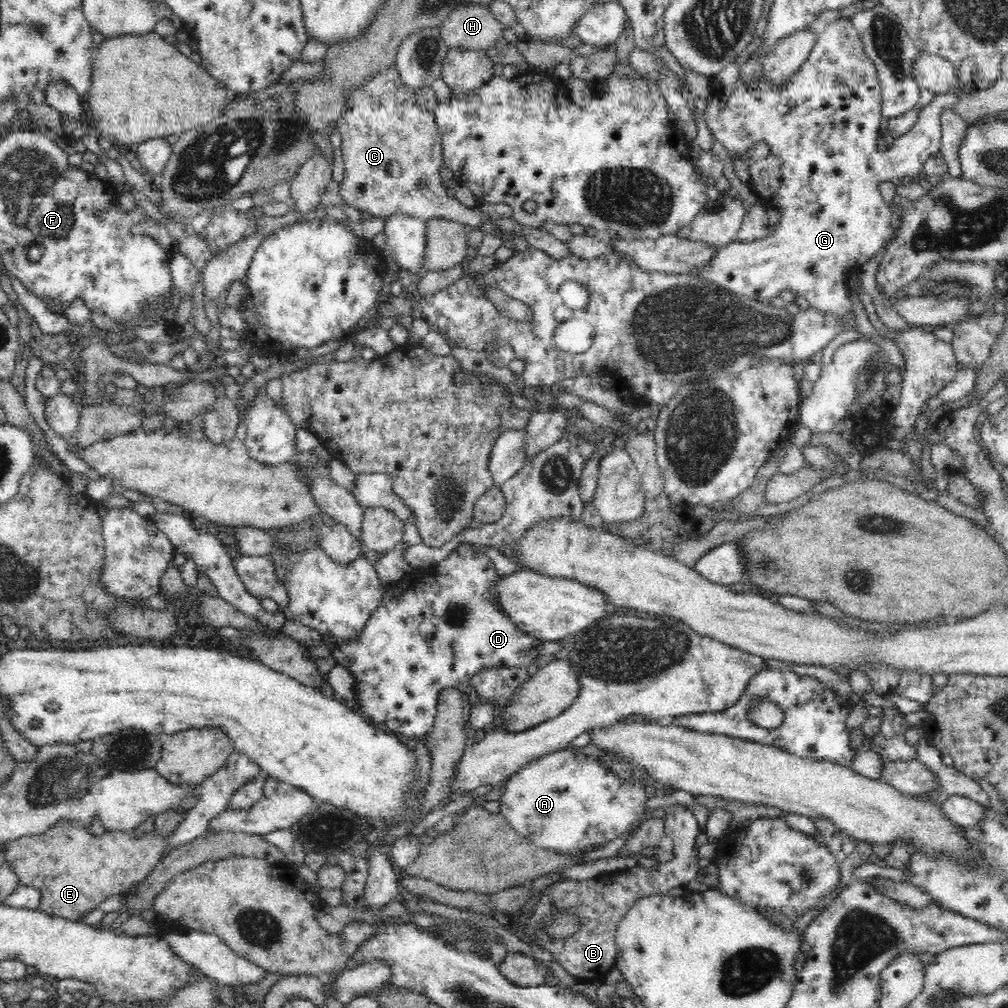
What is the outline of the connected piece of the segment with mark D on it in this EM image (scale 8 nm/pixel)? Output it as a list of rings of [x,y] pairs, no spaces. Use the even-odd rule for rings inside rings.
[[[464,542],[450,553],[447,560],[448,568],[436,566],[438,576],[428,578],[430,590],[426,592],[416,592],[415,572],[389,583],[360,636],[336,645],[331,652],[337,664],[349,669],[358,680],[362,713],[366,712],[376,724],[386,726],[388,733],[400,732],[414,739],[425,736],[435,723],[440,694],[448,688],[467,685],[475,674],[484,669],[507,666],[534,670],[540,666],[541,648],[545,641],[522,631],[497,606],[493,590],[500,574],[488,555],[478,551],[478,546]]]

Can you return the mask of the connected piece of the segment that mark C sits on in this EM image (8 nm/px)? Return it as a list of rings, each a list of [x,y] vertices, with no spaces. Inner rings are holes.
[[[394,65],[385,73],[378,73],[364,86],[353,86],[346,94],[345,112],[342,113],[338,126],[346,176],[342,186],[339,186],[338,194],[342,194],[346,204],[382,219],[402,213],[404,216],[419,217],[425,222],[438,217],[479,228],[480,224],[487,222],[486,216],[475,207],[467,208],[455,196],[446,194],[446,186],[440,180],[443,156],[435,111],[421,108],[416,104],[414,96],[414,89],[403,84]]]

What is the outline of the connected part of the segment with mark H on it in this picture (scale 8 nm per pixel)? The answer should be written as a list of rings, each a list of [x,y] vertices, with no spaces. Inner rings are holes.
[[[461,5],[438,28],[450,49],[486,52],[502,37],[503,26],[483,5]]]

